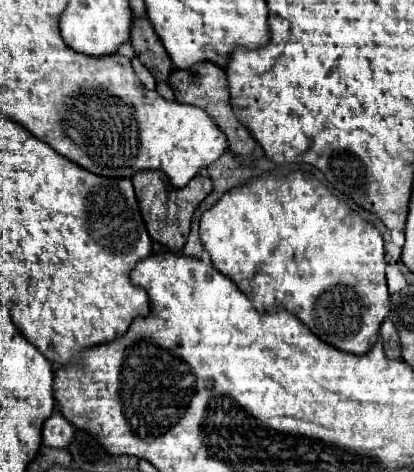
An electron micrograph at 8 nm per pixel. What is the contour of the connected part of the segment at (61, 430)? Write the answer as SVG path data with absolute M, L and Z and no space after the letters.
M52 413L46 423L44 423L44 445L46 447L56 447L56 449L64 449L70 445L74 435L74 427L60 415L60 413Z

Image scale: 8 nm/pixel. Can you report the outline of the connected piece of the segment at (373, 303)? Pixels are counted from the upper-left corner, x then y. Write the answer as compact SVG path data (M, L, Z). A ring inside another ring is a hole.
M296 171L290 173L288 177L260 177L250 181L248 185L240 187L240 189L232 189L228 193L224 193L224 197L202 215L200 219L200 241L204 245L204 249L208 251L212 265L226 275L228 279L232 279L238 289L250 297L250 301L254 303L254 307L258 311L278 311L278 309L286 309L290 311L296 319L300 319L314 335L318 335L324 343L346 351L346 353L354 353L354 355L364 355L368 353L374 343L378 341L378 331L382 321L388 317L390 311L390 295L388 295L388 287L386 287L386 259L384 259L384 241L382 235L378 233L378 229L374 225L370 225L368 221L364 221L356 211L352 211L346 203L338 201L318 179L314 179L308 173Z

